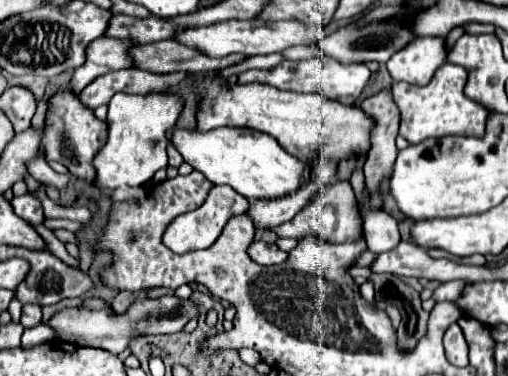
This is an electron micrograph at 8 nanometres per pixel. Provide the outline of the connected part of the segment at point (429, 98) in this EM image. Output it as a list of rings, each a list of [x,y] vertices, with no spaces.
[[[444,62],[426,86],[396,82],[392,86],[392,94],[394,94],[394,100],[400,108],[400,112],[402,112],[400,134],[410,144],[420,144],[422,140],[426,140],[430,136],[432,138],[442,138],[442,136],[482,138],[484,128],[486,128],[486,120],[488,120],[488,110],[464,94],[466,80],[468,80],[468,72],[464,68]]]

